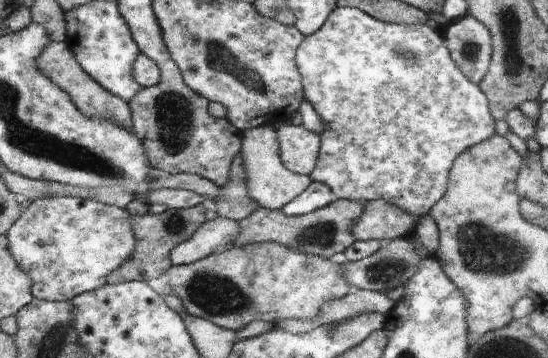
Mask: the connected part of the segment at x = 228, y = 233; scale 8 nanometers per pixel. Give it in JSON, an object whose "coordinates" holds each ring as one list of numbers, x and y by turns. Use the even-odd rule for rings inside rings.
{"coordinates":[[218,217,202,224,195,236,178,244,170,255,172,266,181,267,208,257,219,247,229,247,240,236,238,221]]}

